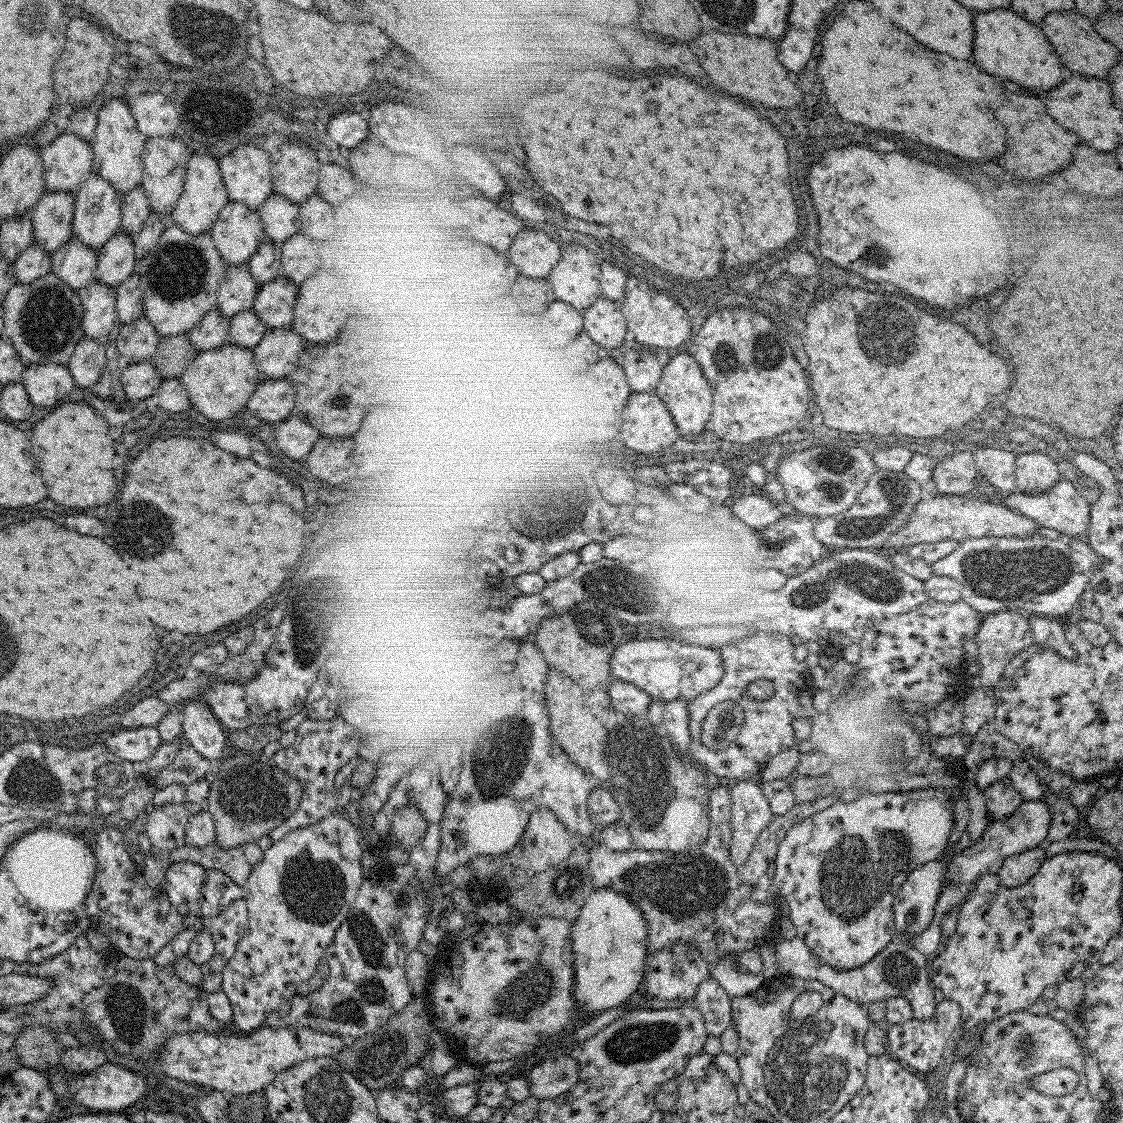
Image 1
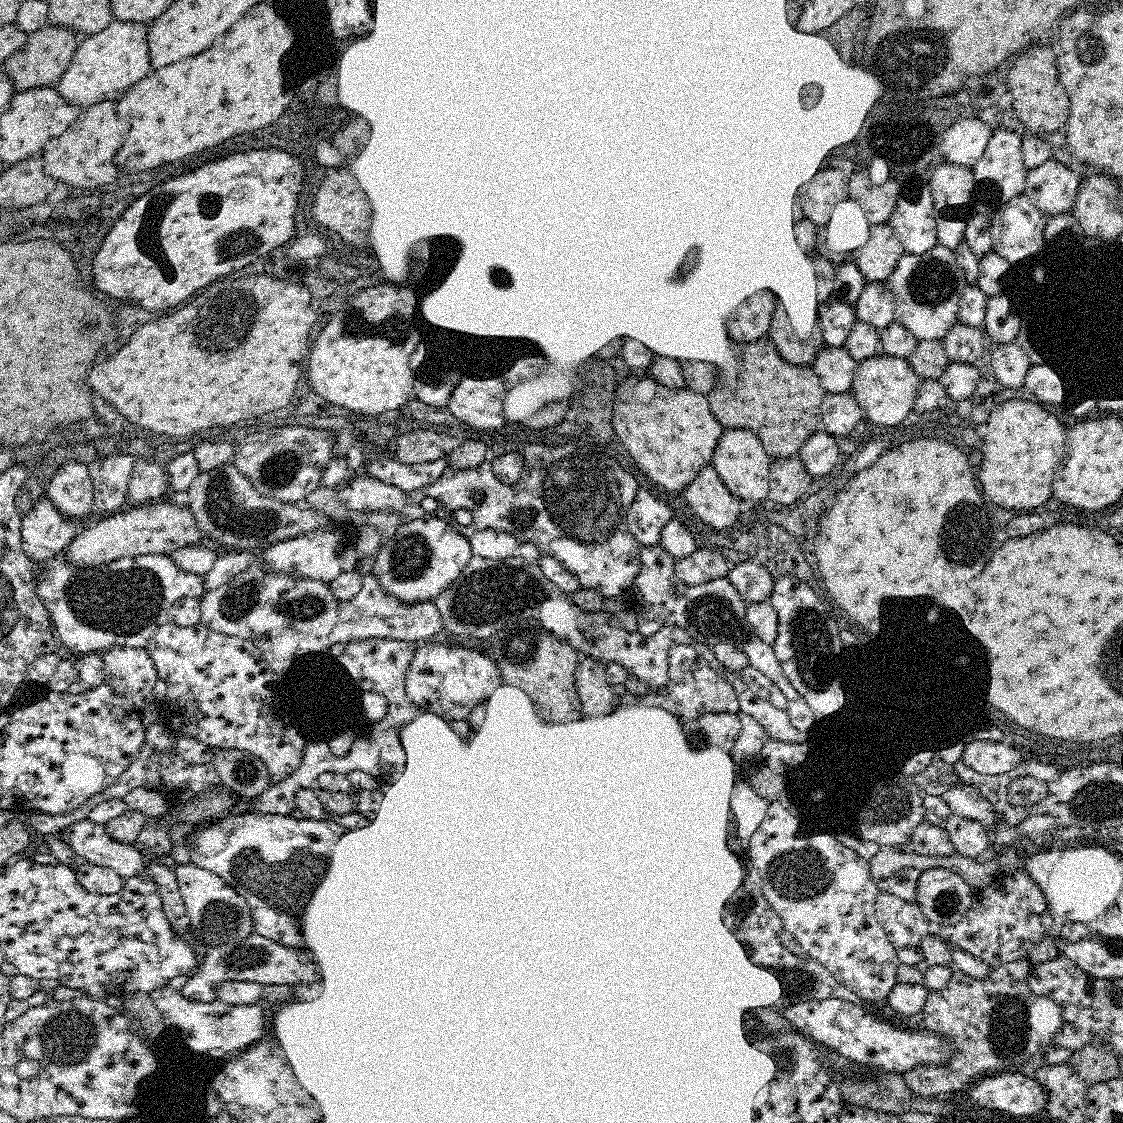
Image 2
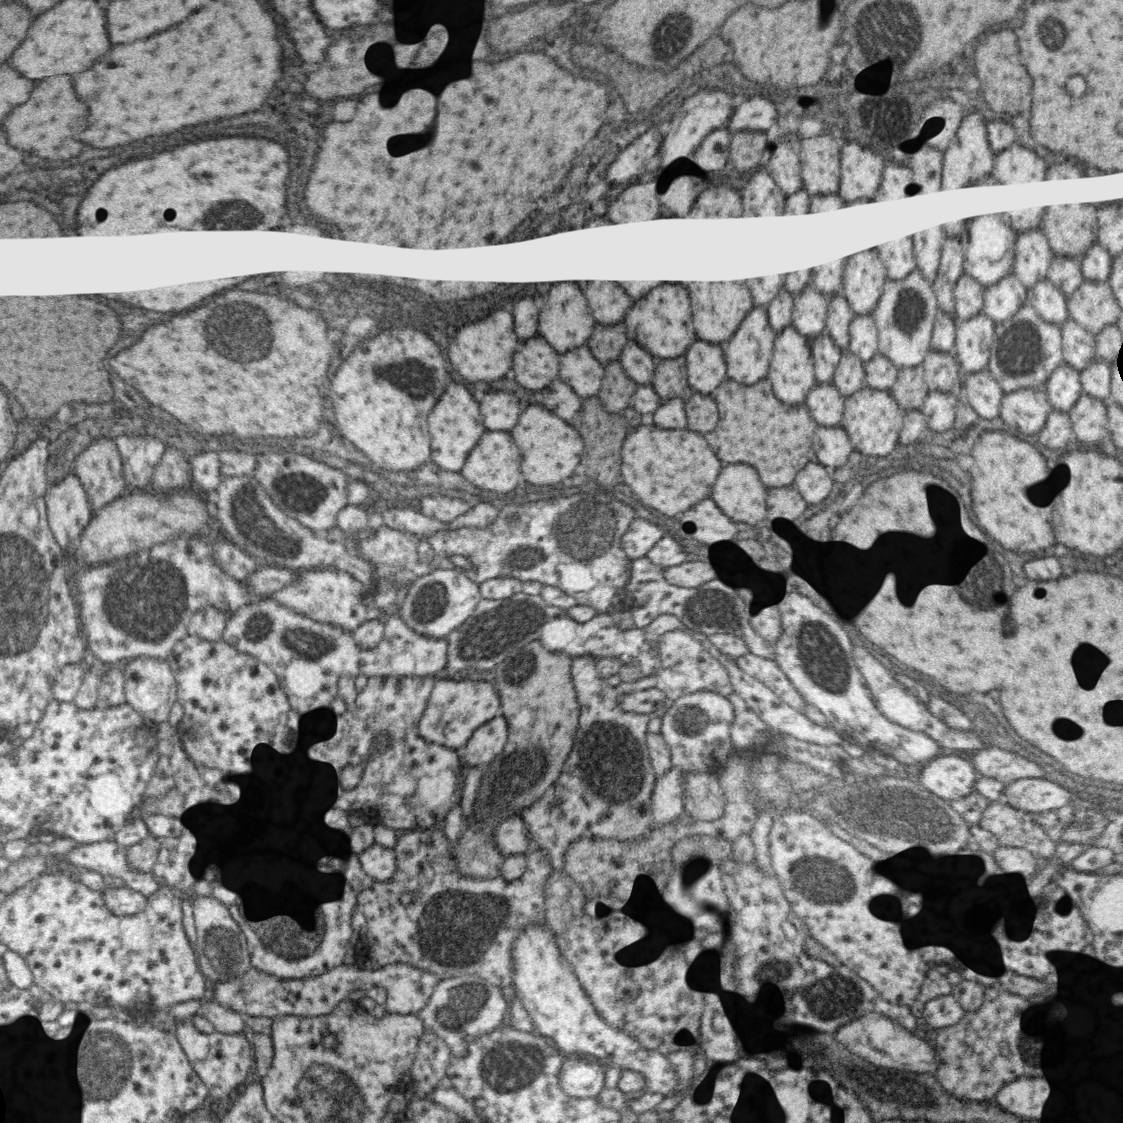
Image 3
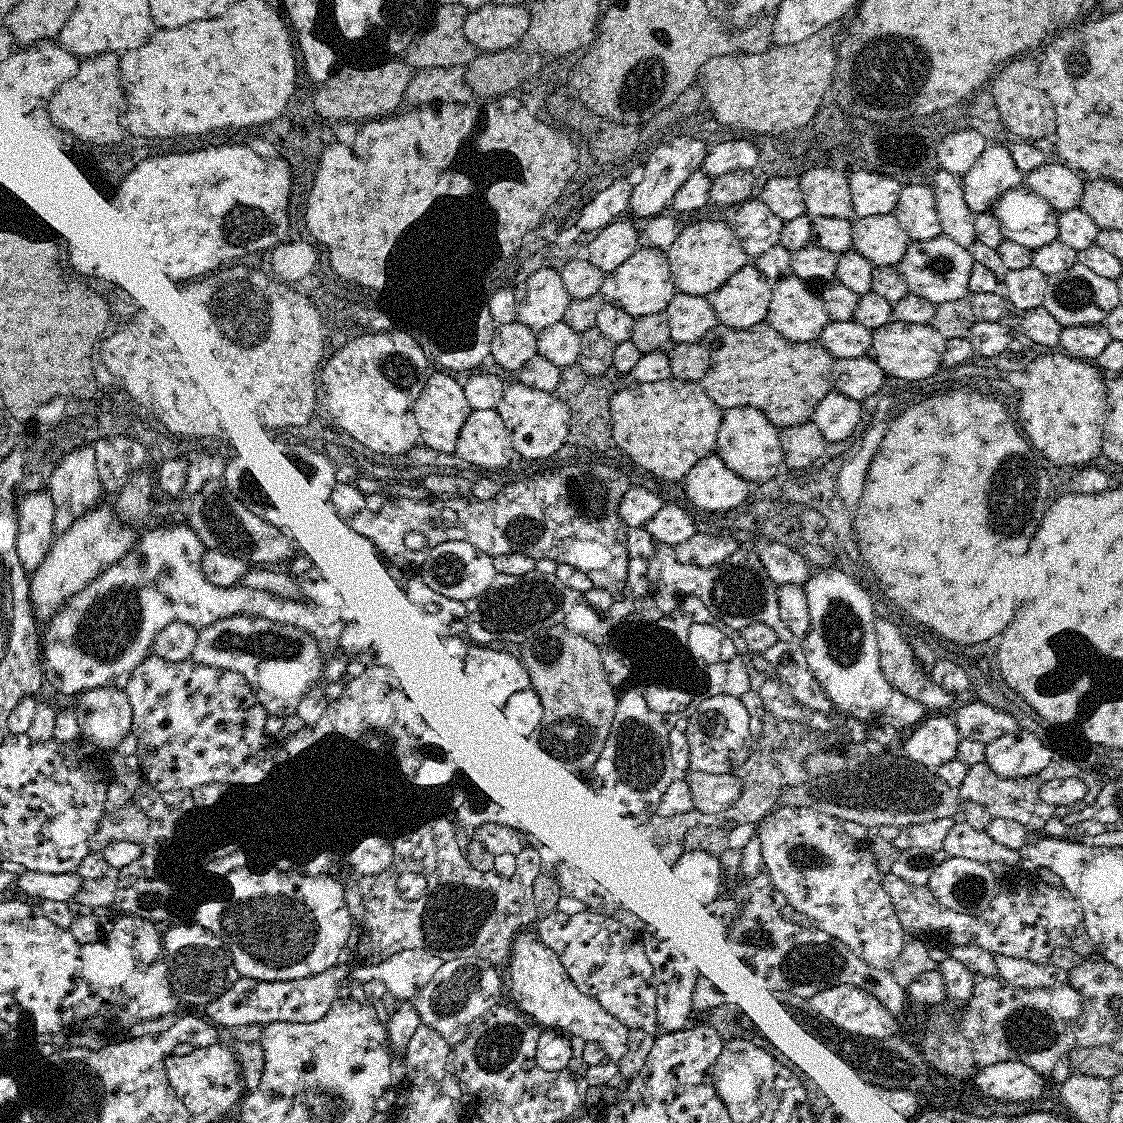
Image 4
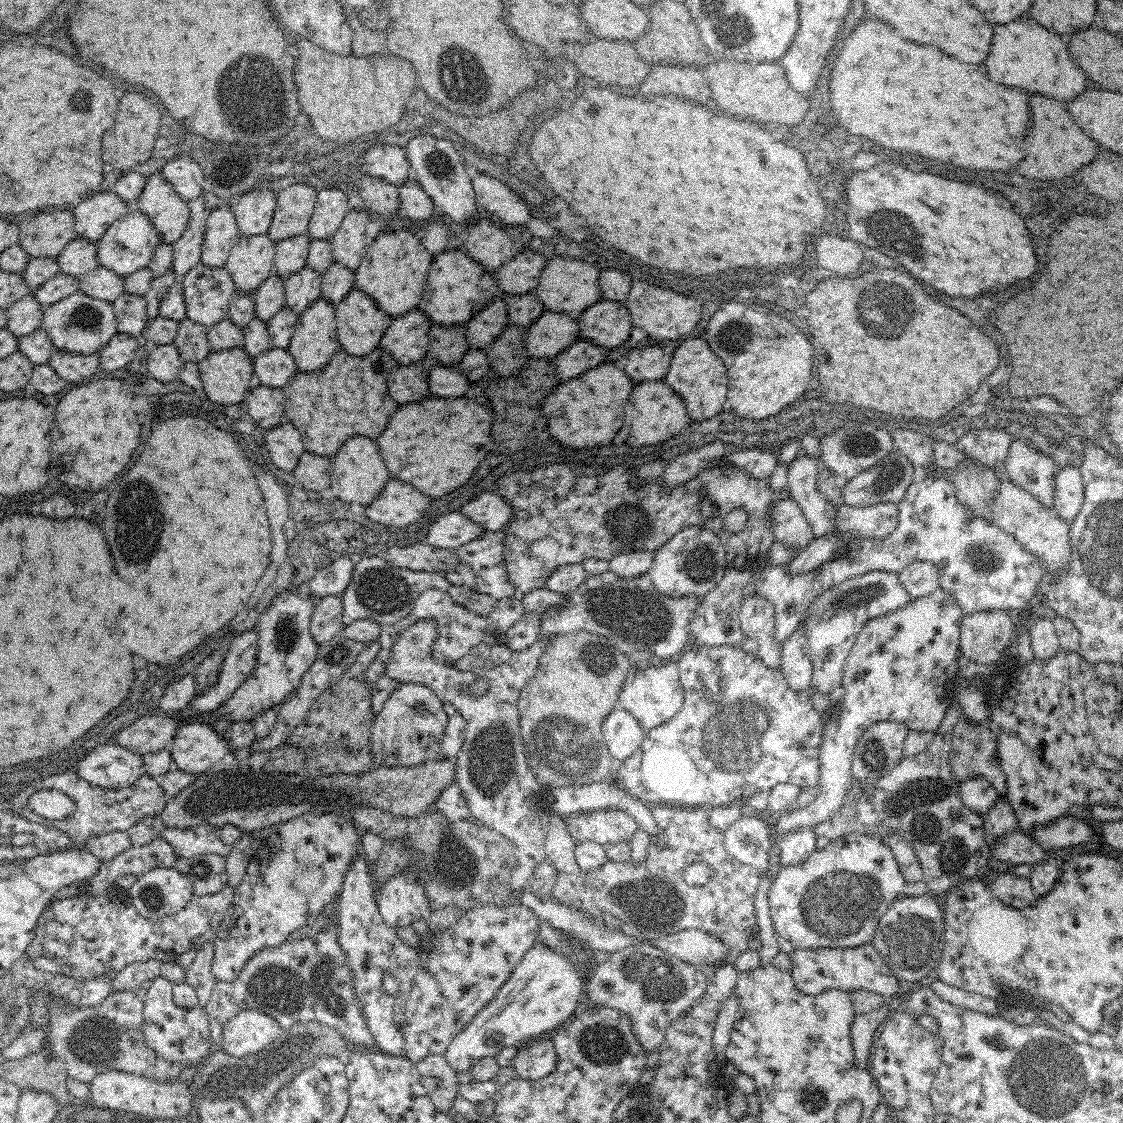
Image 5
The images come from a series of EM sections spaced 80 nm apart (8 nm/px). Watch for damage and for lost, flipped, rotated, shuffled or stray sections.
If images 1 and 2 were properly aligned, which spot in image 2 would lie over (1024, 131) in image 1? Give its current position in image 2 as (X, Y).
(102, 136)

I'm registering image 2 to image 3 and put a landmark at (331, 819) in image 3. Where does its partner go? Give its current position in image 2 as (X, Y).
(334, 782)

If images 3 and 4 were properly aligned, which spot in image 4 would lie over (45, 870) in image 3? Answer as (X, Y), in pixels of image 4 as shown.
(6, 899)

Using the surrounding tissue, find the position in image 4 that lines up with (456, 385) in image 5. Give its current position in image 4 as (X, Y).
(642, 375)

